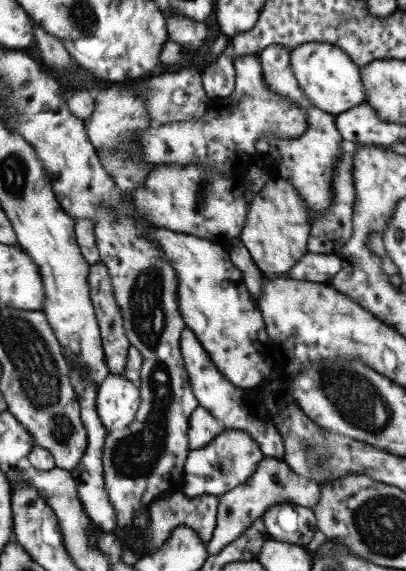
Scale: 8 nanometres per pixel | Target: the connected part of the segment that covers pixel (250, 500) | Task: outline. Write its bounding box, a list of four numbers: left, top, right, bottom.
[205,456,320,555]

